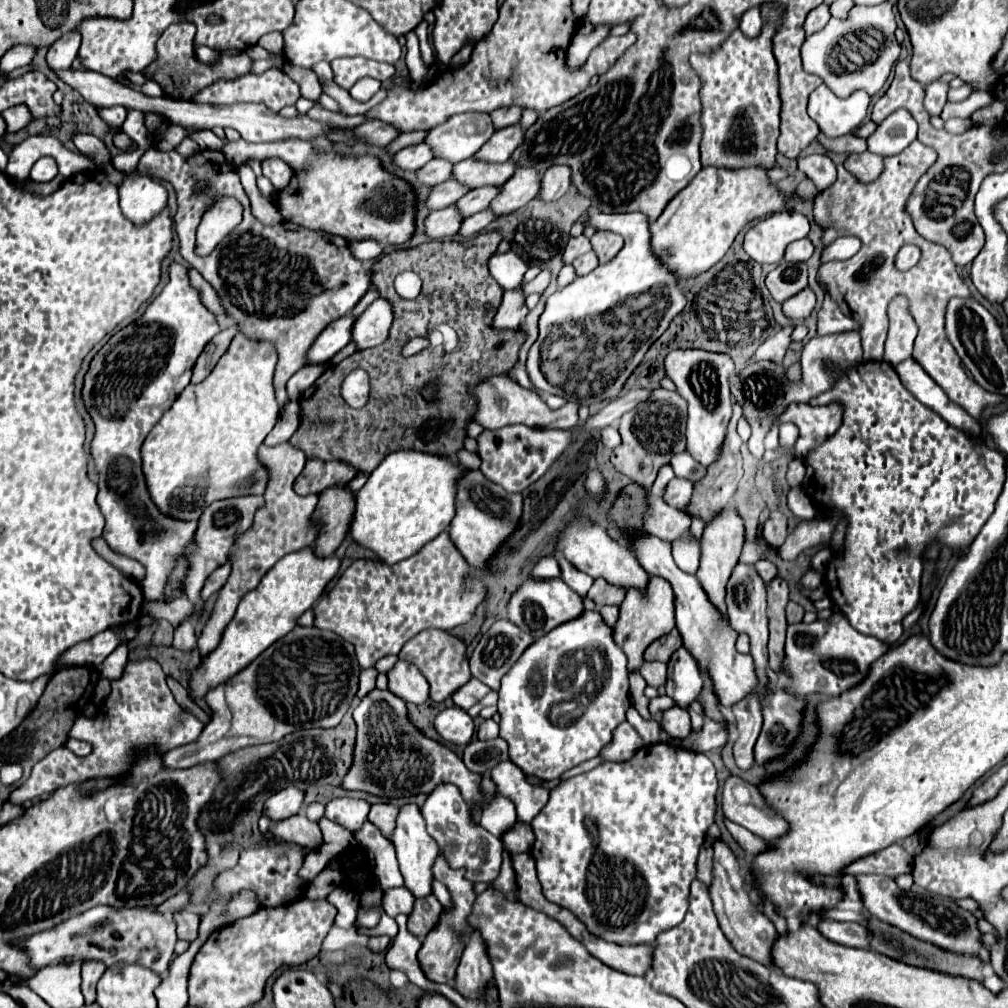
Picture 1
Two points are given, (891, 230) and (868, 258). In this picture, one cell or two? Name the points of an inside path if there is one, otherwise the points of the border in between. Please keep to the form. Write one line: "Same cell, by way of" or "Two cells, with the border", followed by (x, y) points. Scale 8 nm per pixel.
Same cell, by way of (879, 241)

